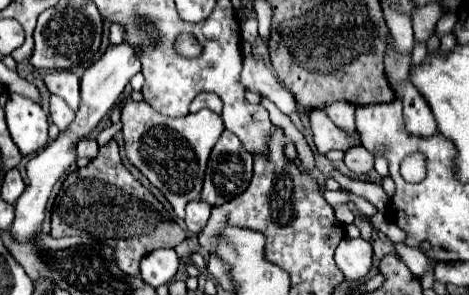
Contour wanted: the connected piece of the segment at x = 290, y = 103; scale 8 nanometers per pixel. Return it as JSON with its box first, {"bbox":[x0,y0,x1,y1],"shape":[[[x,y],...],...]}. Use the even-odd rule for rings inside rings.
{"bbox":[239,57,297,115],"shape":[[[247,57],[243,61],[243,71],[239,75],[239,83],[243,83],[245,91],[253,91],[271,99],[285,115],[291,115],[297,107],[293,95],[277,81],[275,73],[263,65],[263,61],[255,57]]]}

